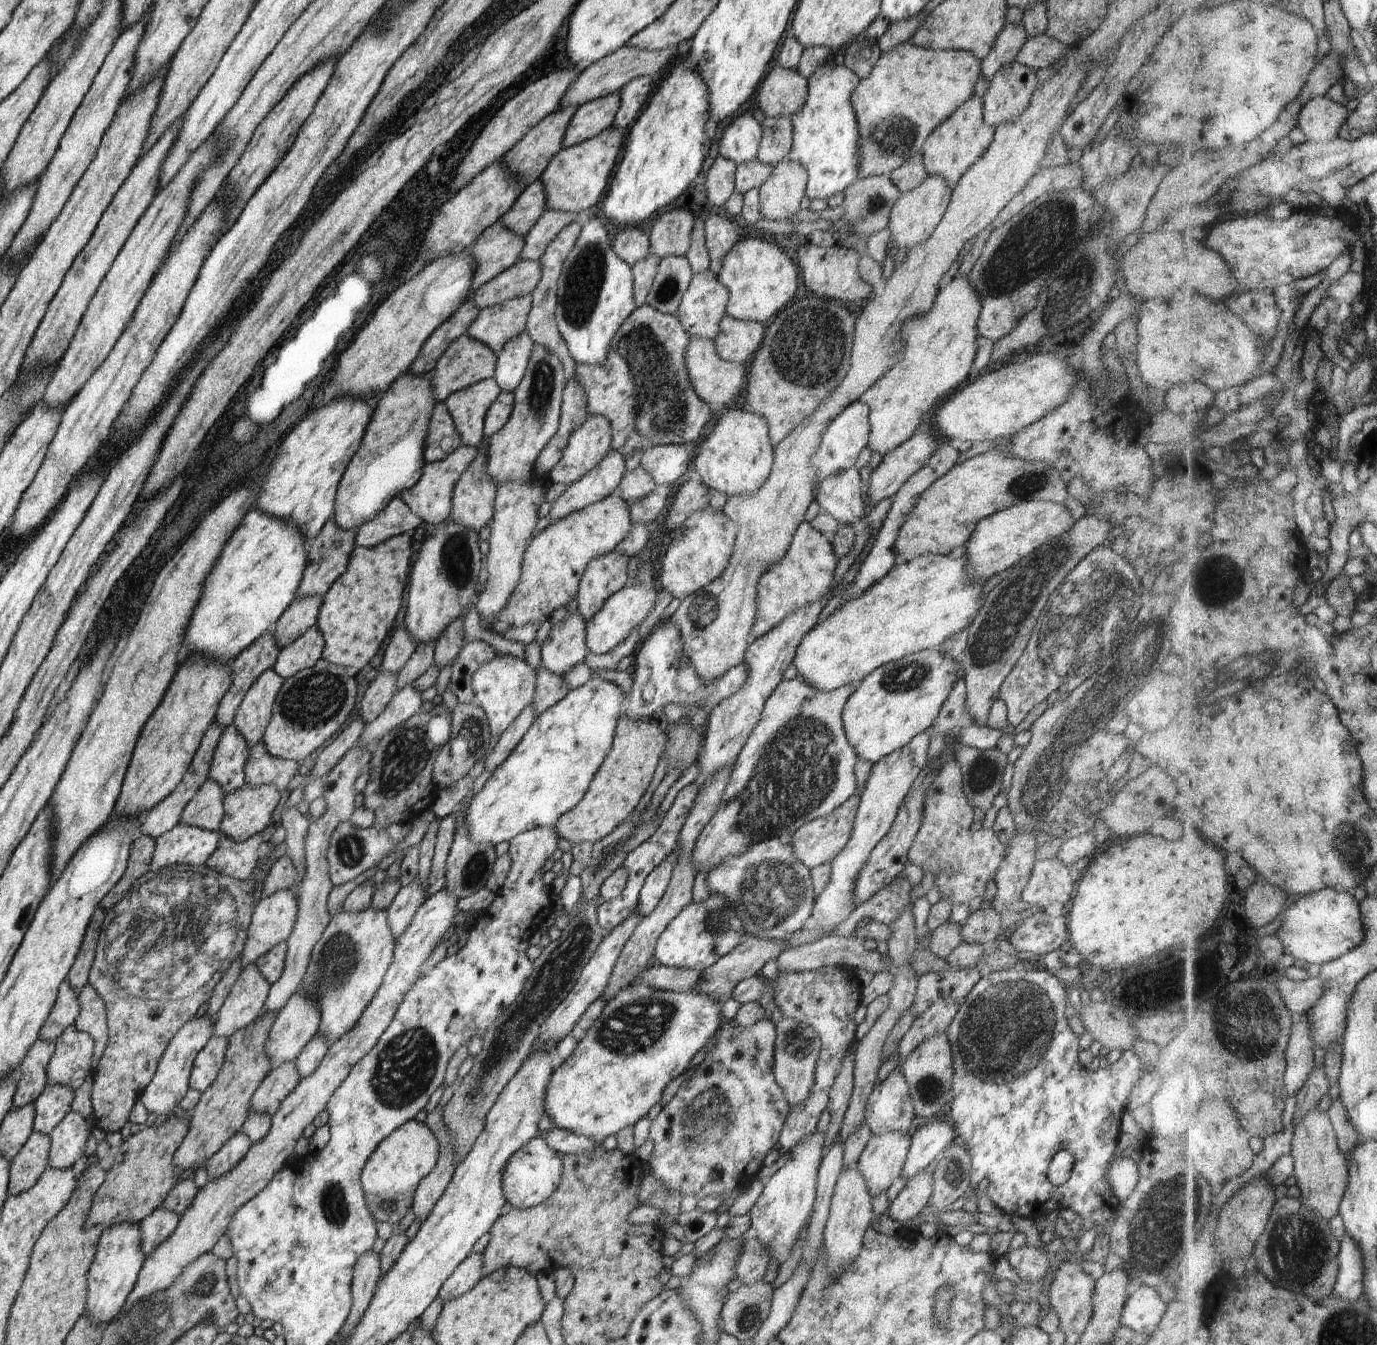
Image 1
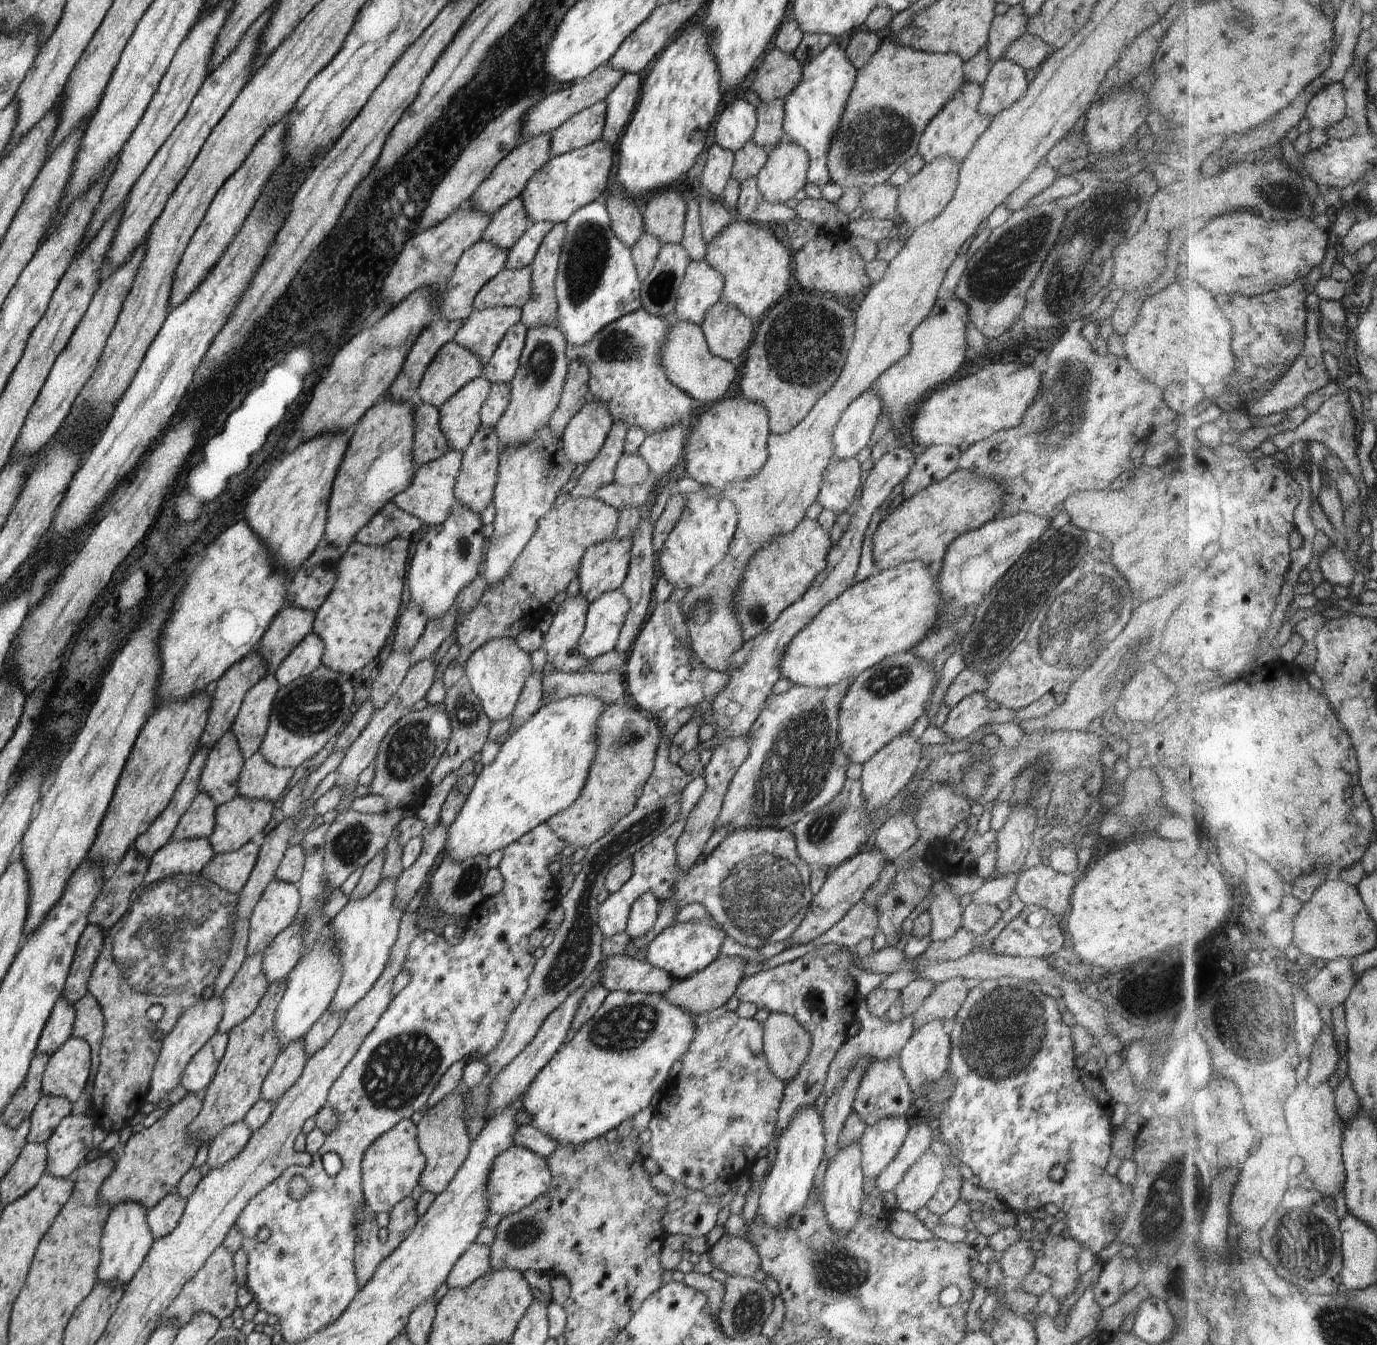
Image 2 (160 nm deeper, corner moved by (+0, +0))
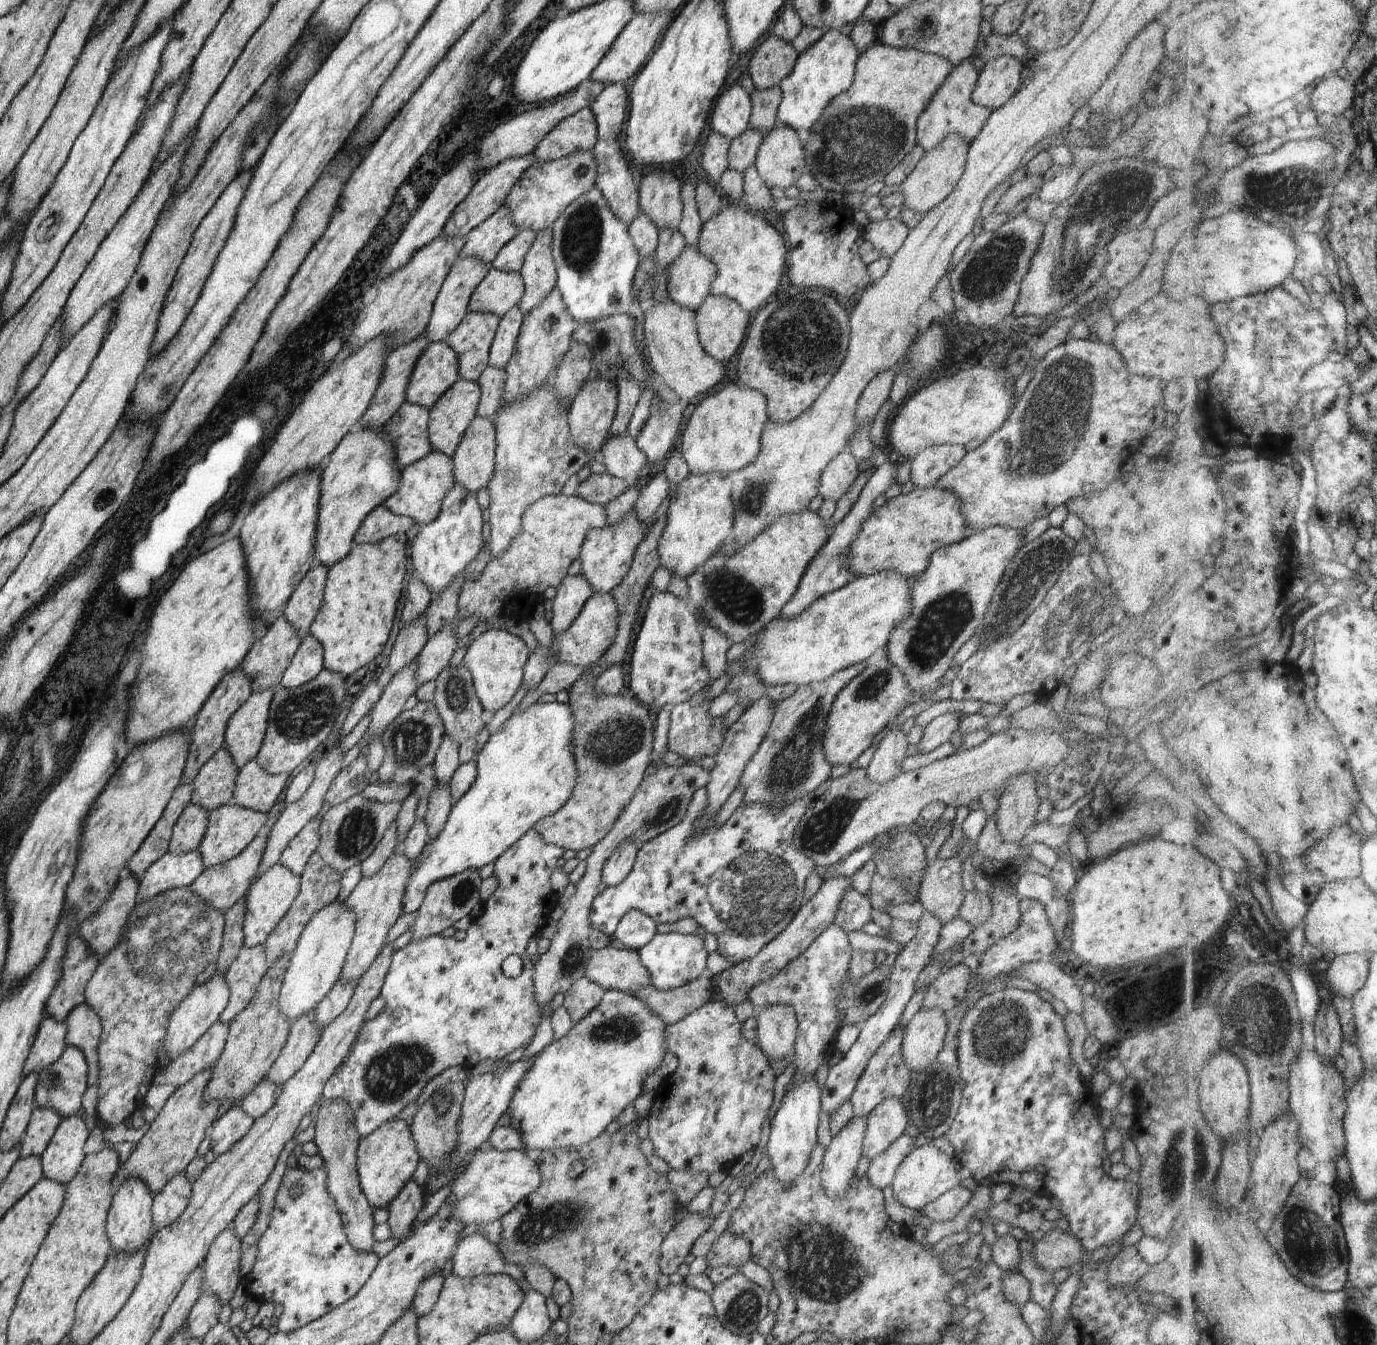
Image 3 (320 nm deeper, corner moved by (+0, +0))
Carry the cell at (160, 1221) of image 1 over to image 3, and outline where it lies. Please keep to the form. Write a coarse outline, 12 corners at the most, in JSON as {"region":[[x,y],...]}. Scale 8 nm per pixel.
{"region":[[185,1171],[154,1193],[156,1229],[176,1222],[193,1186]]}

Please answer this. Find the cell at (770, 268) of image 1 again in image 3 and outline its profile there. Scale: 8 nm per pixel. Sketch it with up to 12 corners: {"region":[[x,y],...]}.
{"region":[[741,203],[702,224],[697,249],[717,266],[710,293],[764,306],[788,249]]}

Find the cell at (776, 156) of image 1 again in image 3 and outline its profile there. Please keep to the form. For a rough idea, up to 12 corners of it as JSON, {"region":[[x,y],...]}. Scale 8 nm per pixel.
{"region":[[779,85],[754,89],[749,127],[766,134],[778,124]]}

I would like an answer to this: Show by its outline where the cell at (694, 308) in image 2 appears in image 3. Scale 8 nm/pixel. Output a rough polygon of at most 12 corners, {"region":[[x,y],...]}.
{"region":[[686,245],[667,266],[669,298],[694,311],[717,266]]}

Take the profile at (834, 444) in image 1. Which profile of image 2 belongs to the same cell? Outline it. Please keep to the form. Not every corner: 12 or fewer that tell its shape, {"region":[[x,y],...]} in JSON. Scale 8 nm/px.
{"region":[[874,390],[854,400],[832,432],[834,459],[864,449],[882,411]]}

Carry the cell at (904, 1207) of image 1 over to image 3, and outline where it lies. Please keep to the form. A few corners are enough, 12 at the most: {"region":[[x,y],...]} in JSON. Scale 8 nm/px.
{"region":[[932,1142],[914,1148],[891,1186],[899,1206],[921,1211],[964,1184],[955,1159]]}

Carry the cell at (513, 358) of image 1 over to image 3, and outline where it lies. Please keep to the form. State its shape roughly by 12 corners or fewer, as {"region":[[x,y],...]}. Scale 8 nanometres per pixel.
{"region":[[514,306],[501,318],[489,365],[505,370],[516,350],[524,314]]}

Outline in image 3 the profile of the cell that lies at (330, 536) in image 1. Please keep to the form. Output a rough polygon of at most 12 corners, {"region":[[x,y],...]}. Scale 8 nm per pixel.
{"region":[[315,564],[283,615],[301,639],[319,613],[328,571]]}

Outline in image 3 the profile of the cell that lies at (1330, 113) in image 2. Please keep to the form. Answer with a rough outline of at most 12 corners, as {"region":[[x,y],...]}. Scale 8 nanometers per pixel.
{"region":[[1330,74],[1313,92],[1314,111],[1350,115],[1351,78]]}

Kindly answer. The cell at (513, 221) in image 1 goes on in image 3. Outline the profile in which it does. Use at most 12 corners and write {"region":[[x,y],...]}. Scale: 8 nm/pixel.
{"region":[[503,205],[465,238],[462,256],[491,264],[516,234]]}

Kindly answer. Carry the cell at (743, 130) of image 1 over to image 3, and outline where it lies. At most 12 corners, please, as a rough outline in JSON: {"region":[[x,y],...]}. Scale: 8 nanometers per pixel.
{"region":[[738,83],[715,100],[711,130],[731,139],[749,127],[751,98]]}

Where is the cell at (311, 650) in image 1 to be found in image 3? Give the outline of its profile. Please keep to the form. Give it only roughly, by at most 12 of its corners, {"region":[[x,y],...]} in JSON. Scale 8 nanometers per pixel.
{"region":[[306,635],[282,675],[295,689],[324,669],[323,646]]}

